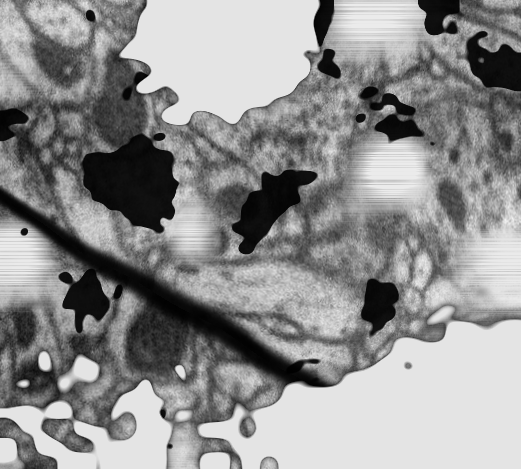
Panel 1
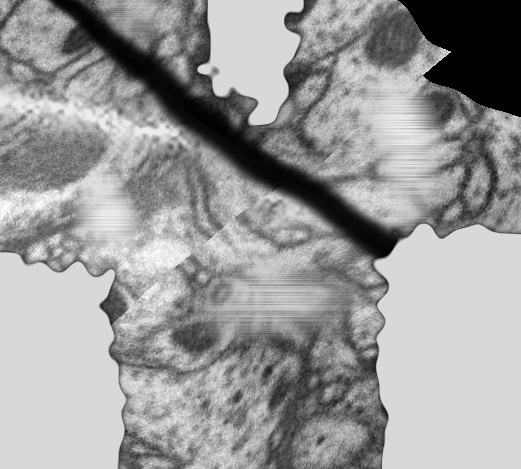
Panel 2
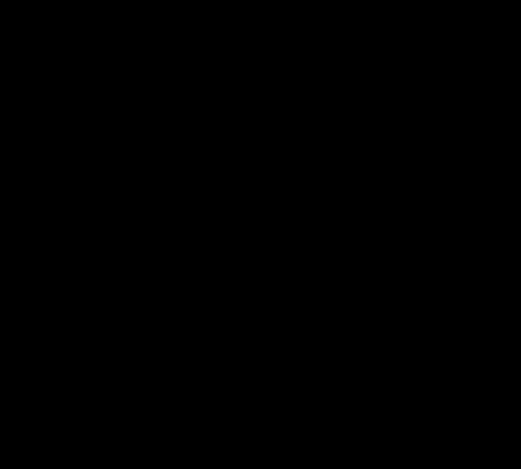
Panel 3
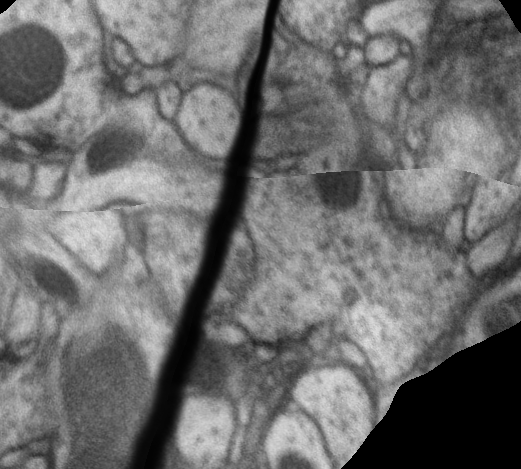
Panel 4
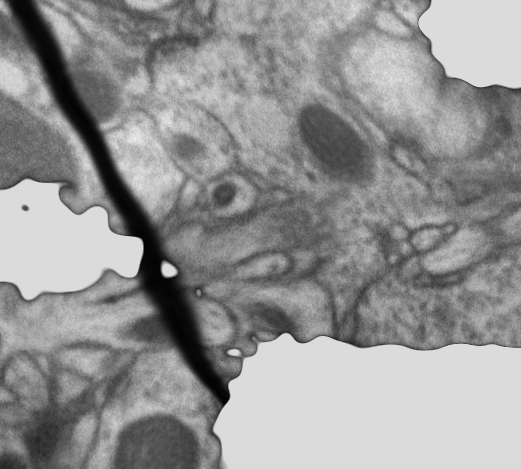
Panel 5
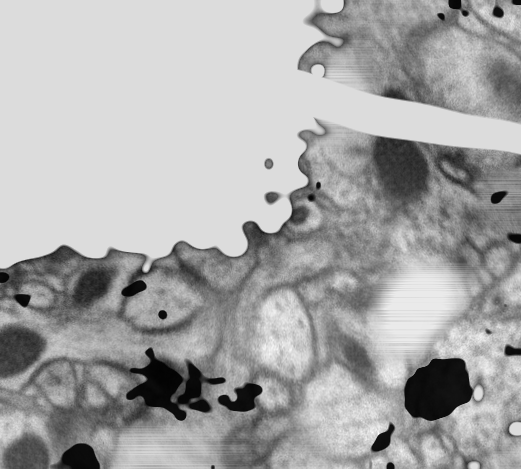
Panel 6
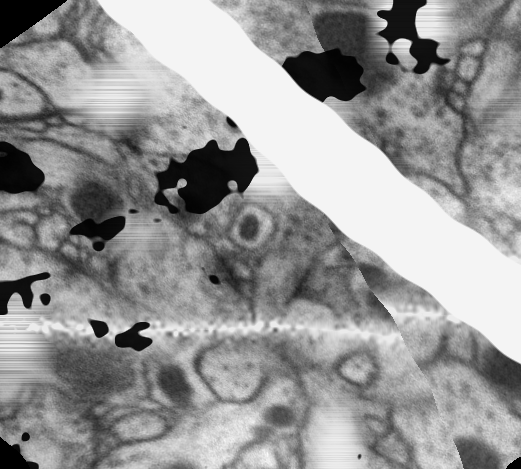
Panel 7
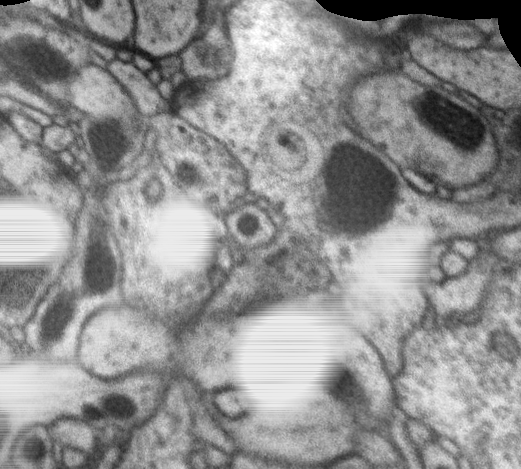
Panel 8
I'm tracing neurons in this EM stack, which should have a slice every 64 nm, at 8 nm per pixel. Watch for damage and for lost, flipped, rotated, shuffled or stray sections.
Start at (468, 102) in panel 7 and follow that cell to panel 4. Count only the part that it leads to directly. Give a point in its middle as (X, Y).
(411, 15)

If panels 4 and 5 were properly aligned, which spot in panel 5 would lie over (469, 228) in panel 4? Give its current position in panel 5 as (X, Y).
(404, 13)

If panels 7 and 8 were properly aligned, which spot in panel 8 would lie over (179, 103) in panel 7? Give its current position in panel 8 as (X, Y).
(255, 98)

